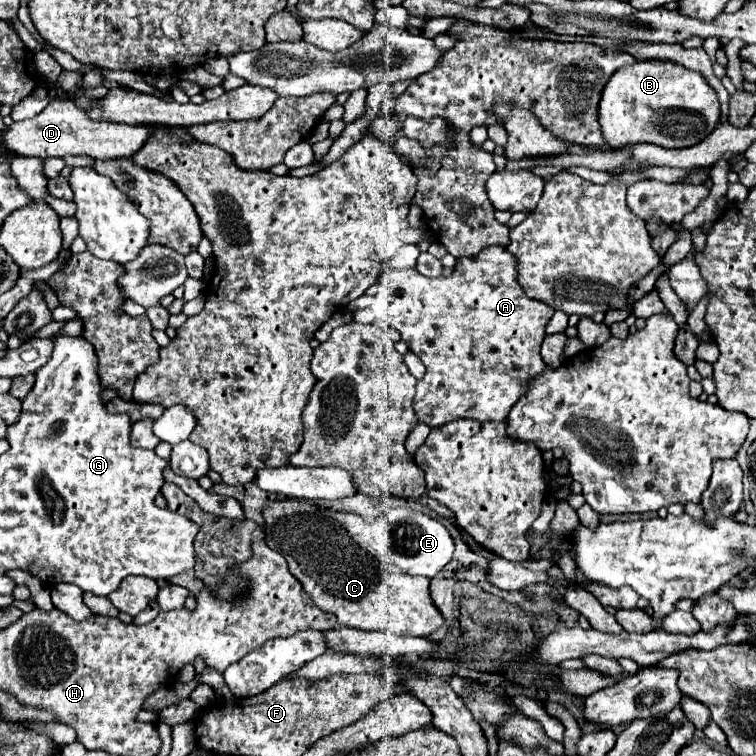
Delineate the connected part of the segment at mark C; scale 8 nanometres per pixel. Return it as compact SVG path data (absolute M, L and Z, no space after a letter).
M294 500L272 502L262 510L262 516L266 520L268 546L284 556L292 576L302 584L316 606L332 612L342 626L402 636L430 636L444 624L442 612L432 602L428 578L410 576L398 570L390 558L376 558L358 544L356 536L366 532L358 530L366 524L360 516Z

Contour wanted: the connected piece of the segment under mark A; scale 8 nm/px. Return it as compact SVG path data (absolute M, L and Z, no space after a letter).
M490 246L474 258L458 258L450 276L428 278L416 268L384 270L380 276L380 294L386 300L388 324L394 326L410 350L426 366L426 374L416 384L414 412L428 426L442 426L452 420L506 420L510 408L526 392L526 382L544 370L540 346L544 328L554 308L526 298L518 286L516 258L502 246Z

